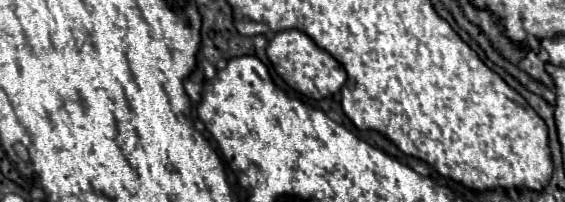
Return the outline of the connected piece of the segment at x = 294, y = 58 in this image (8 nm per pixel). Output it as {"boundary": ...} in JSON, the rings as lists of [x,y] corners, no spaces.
{"boundary":[[[288,29],[282,33],[276,33],[266,49],[266,55],[270,59],[270,63],[274,65],[276,73],[296,91],[300,91],[306,97],[312,99],[324,99],[336,91],[340,91],[340,87],[346,81],[346,71],[344,67],[324,49],[320,49],[306,33],[296,31],[296,29]]]}

